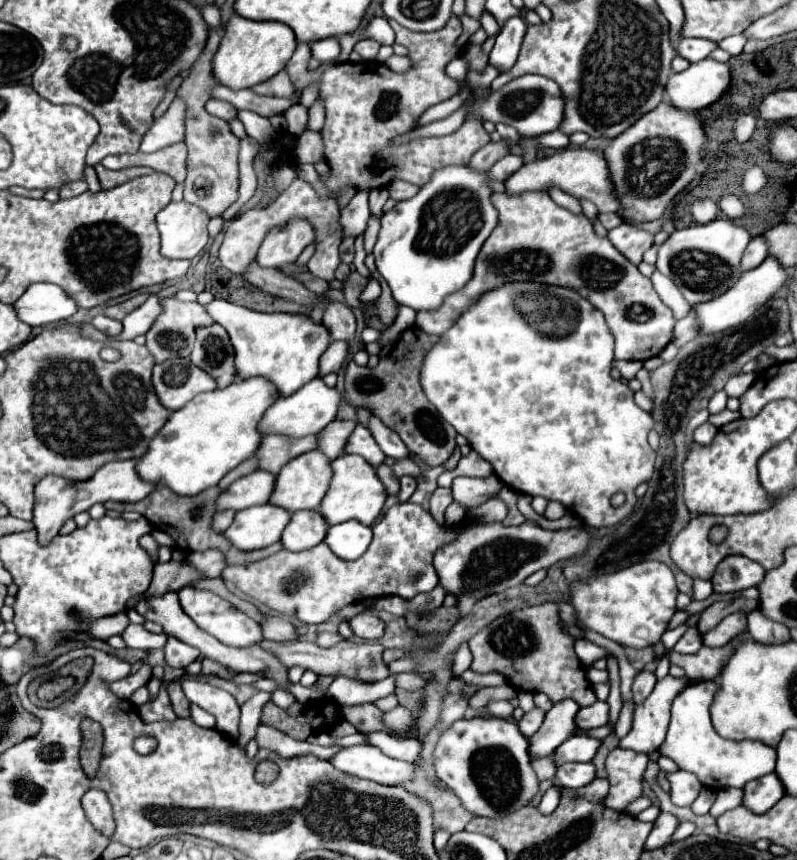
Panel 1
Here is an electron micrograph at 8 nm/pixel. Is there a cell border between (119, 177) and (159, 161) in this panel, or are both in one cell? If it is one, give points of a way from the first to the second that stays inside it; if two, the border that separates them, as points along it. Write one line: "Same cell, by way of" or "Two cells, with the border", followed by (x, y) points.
Two cells, with the border (102, 163), (106, 168), (108, 168), (108, 170), (116, 171), (131, 167), (150, 167), (155, 171)

